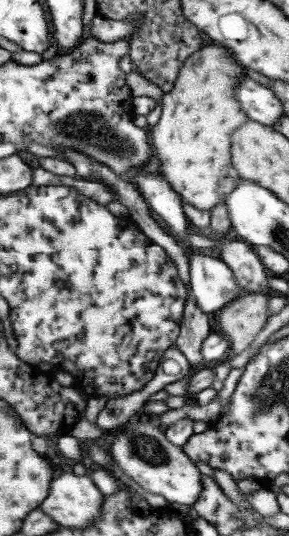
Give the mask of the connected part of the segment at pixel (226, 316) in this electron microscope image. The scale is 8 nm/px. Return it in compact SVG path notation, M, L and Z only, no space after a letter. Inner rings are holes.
M244 294L212 316L216 328L232 342L234 354L250 348L266 330L270 322L268 300L270 294Z

